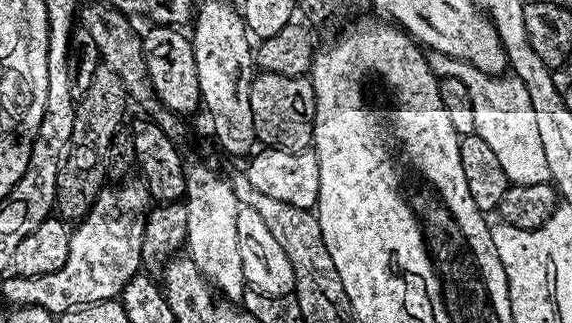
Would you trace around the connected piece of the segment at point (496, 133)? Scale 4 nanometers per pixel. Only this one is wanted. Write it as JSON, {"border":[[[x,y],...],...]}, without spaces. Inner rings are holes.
{"border":[[[504,75],[495,82],[492,93],[473,92],[476,105],[476,127],[482,139],[486,139],[490,151],[498,155],[502,171],[506,171],[512,185],[543,185],[550,178],[546,167],[546,155],[542,151],[542,139],[538,135],[538,123],[530,108],[530,95],[526,87],[511,75]]]}

